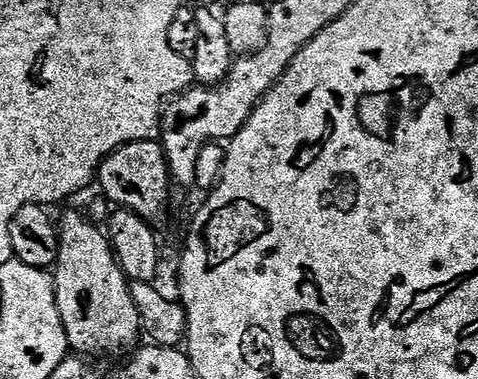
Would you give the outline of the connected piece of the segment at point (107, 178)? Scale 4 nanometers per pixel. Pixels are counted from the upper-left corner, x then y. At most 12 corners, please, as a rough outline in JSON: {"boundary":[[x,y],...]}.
{"boundary":[[160,140],[107,155],[96,180],[114,202],[158,223],[175,190]]}

